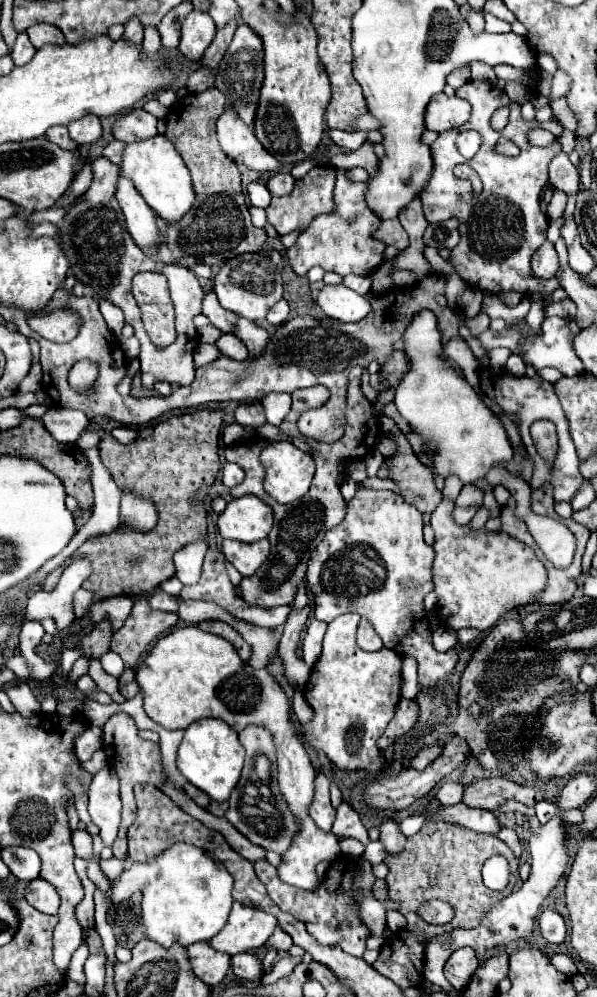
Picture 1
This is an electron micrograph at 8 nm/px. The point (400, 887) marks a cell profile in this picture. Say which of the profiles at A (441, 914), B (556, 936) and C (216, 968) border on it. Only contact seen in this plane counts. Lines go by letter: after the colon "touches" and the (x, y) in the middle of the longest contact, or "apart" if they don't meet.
A: touches (436, 924)
B: apart
C: apart

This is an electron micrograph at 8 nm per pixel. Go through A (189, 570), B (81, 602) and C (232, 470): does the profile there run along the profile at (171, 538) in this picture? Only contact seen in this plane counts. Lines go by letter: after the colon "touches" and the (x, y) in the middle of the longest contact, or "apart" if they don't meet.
A: touches (181, 548)
B: touches (91, 590)
C: touches (220, 468)

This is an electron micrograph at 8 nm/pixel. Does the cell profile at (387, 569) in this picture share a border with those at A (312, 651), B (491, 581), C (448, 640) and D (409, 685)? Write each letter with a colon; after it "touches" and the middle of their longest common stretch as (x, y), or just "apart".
A: touches (320, 620)
B: touches (431, 567)
C: touches (435, 648)
D: touches (417, 667)

